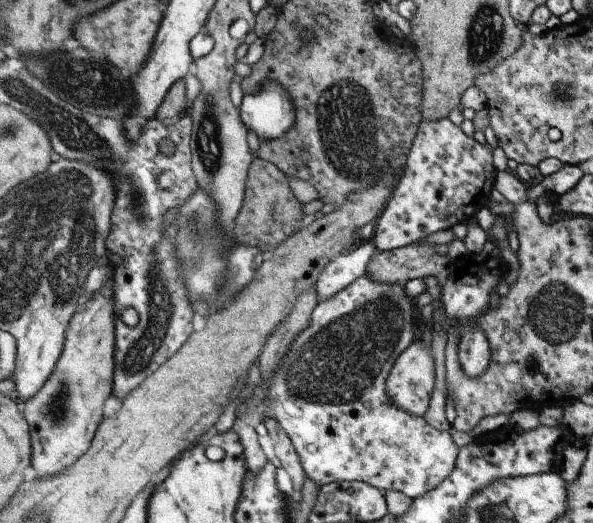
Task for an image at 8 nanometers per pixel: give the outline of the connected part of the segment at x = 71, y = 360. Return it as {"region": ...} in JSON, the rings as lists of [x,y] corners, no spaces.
{"region":[[[107,286],[93,293],[86,302],[83,311],[75,312],[65,328],[65,341],[60,358],[54,365],[52,374],[42,388],[21,405],[21,413],[30,427],[30,466],[36,472],[35,479],[53,477],[72,466],[86,451],[92,442],[98,425],[101,423],[101,408],[110,396],[112,388],[114,337],[114,309],[111,305],[111,287]]]}

